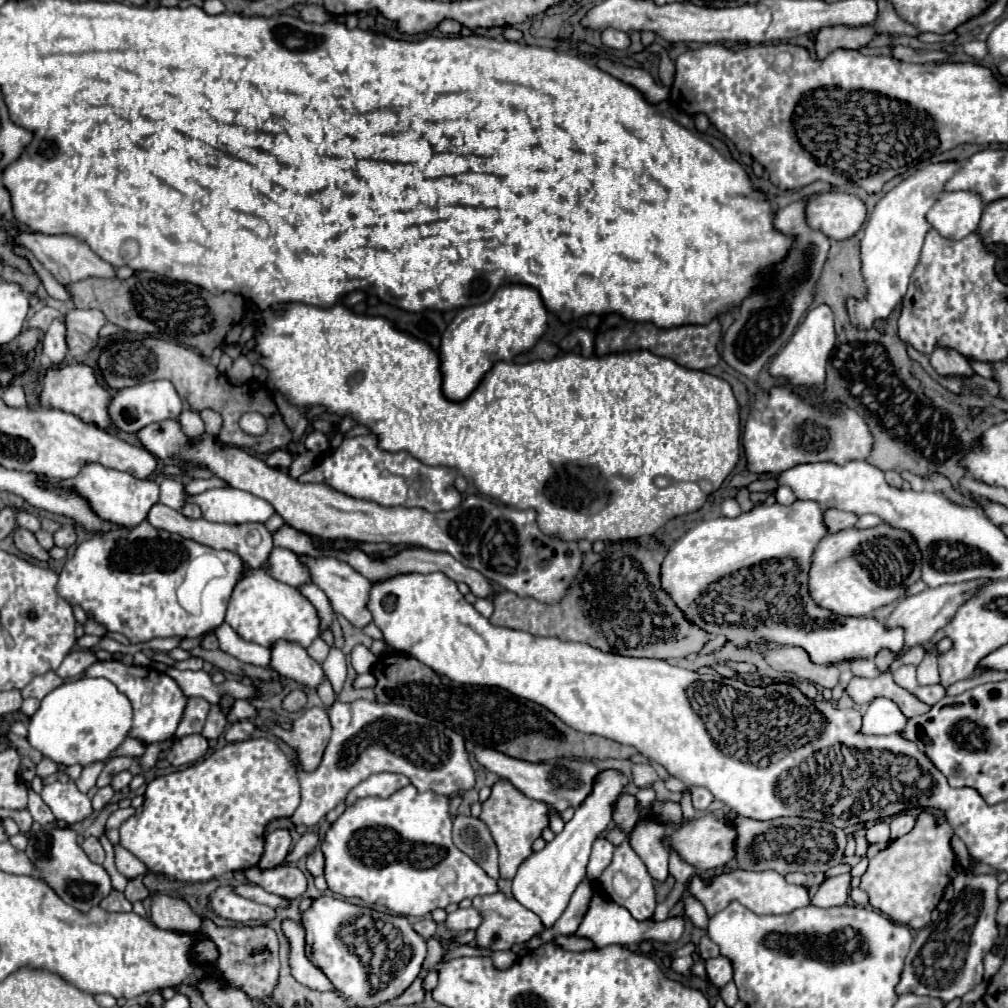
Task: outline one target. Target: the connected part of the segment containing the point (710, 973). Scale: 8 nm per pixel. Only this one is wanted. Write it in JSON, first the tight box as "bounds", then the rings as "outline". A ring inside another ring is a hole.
{"bounds":[706,957,732,989],"outline":[[[724,957],[708,959],[706,961],[706,977],[716,989],[722,989],[728,981],[732,981],[732,965],[730,965],[730,961],[724,959]]]}

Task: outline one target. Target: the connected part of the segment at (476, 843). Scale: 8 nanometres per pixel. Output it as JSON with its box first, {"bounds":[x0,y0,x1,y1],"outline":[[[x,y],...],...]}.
{"bounds":[454,815,500,878],"outline":[[[456,815],[454,817],[454,845],[472,857],[492,878],[500,878],[498,849],[486,827],[476,817]]]}

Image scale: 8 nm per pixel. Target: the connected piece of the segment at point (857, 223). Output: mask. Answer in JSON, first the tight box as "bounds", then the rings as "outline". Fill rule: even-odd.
{"bounds":[806,191,866,239],"outline":[[[840,191],[814,195],[806,205],[806,219],[812,229],[820,229],[830,239],[852,239],[866,221],[866,205],[860,197]]]}

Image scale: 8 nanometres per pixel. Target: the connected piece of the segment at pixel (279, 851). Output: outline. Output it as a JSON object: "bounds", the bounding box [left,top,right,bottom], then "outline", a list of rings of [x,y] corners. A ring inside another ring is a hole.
{"bounds":[260,829,290,869],"outline":[[[276,829],[265,836],[264,853],[260,859],[260,867],[269,869],[284,861],[290,851],[290,833],[286,829]]]}

